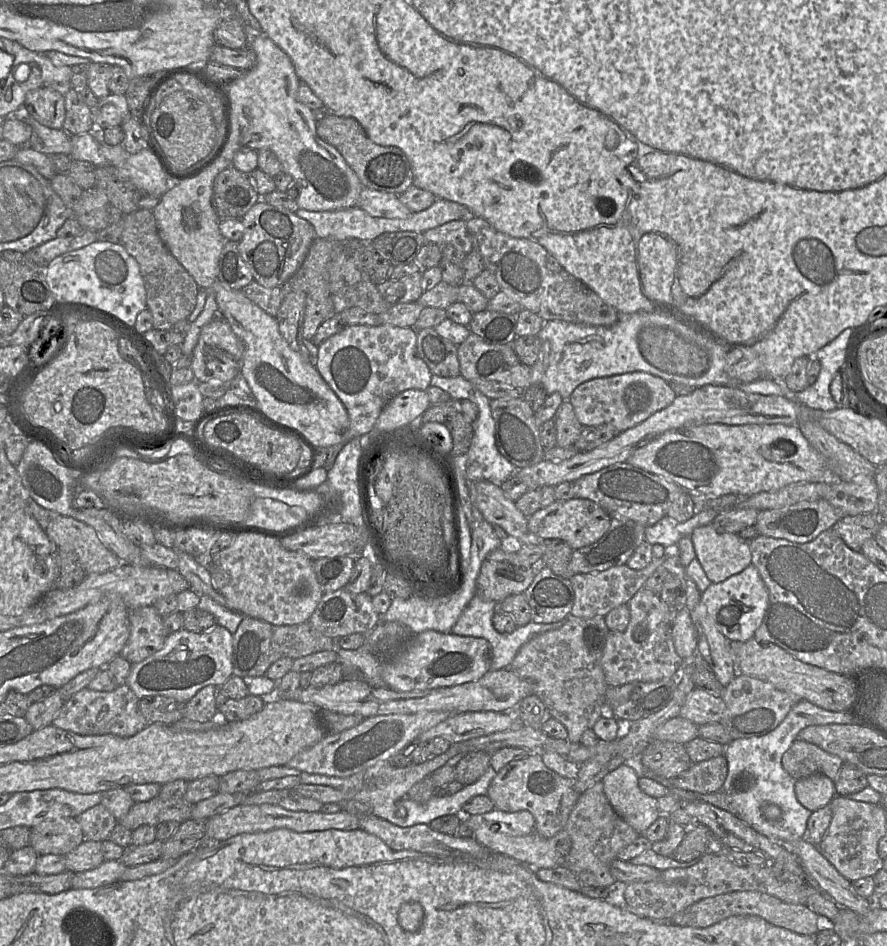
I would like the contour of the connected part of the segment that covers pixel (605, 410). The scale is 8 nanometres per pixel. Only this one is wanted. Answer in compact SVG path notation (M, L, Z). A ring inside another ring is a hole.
M636 371L586 381L575 388L569 401L577 419L584 427L612 425L621 433L668 407L676 396L671 385L664 379L647 372Z

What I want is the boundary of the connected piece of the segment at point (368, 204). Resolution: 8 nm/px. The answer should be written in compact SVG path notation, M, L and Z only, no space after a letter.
M363 187L356 206L373 217L405 219L412 213L399 199L399 196L380 190Z

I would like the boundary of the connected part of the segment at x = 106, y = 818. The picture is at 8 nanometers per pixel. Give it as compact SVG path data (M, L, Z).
M101 804L89 808L76 817L85 840L105 841L117 824L117 819Z

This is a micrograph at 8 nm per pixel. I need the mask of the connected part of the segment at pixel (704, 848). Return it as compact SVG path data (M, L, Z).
M693 824L686 831L680 845L670 856L673 860L688 862L712 850L723 851L724 846L715 838L708 827Z

